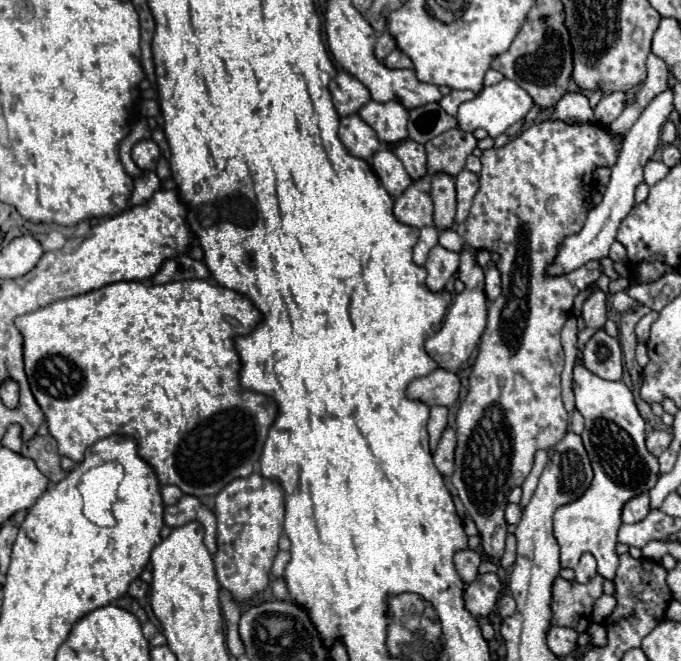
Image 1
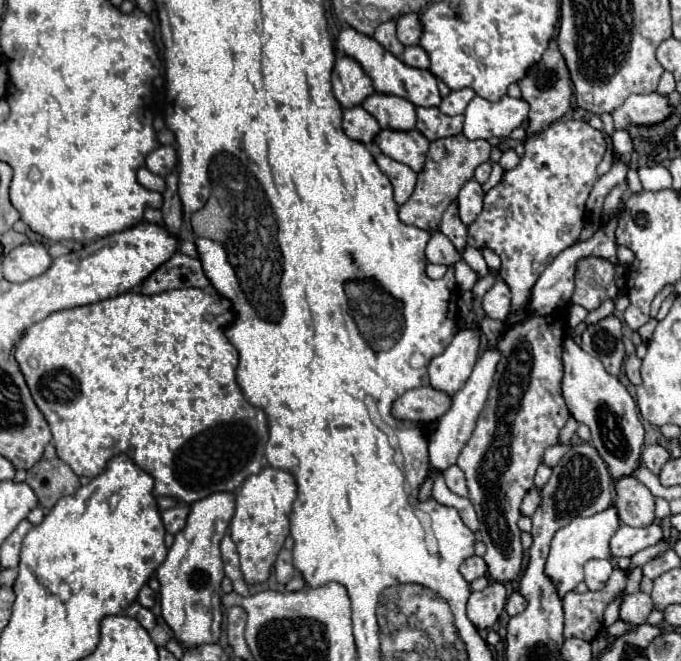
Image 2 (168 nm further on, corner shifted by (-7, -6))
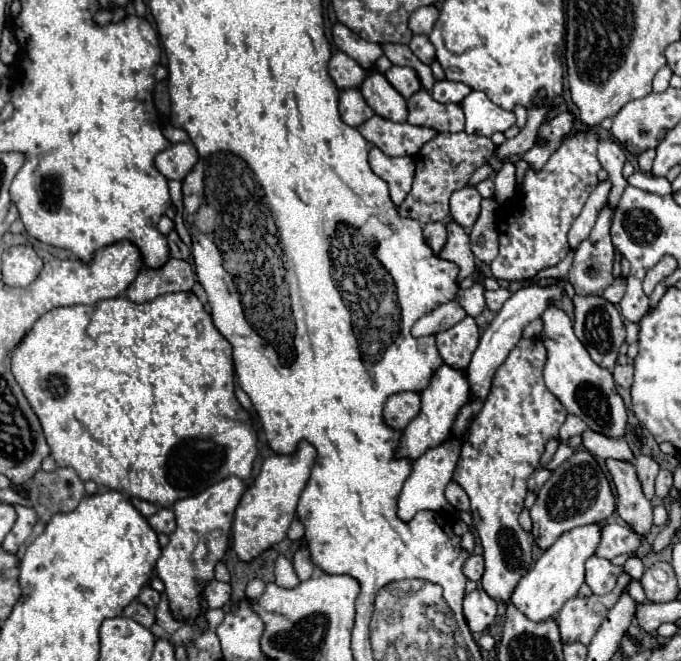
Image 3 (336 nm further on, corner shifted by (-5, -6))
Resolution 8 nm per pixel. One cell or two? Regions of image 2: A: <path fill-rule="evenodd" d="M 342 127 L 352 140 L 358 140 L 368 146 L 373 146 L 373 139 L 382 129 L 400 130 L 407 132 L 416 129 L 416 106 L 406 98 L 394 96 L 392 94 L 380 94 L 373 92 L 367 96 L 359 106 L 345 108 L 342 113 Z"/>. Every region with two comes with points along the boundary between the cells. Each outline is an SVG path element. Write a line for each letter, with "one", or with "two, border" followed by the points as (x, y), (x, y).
A: two, border (360, 105), (376, 119), (381, 129)

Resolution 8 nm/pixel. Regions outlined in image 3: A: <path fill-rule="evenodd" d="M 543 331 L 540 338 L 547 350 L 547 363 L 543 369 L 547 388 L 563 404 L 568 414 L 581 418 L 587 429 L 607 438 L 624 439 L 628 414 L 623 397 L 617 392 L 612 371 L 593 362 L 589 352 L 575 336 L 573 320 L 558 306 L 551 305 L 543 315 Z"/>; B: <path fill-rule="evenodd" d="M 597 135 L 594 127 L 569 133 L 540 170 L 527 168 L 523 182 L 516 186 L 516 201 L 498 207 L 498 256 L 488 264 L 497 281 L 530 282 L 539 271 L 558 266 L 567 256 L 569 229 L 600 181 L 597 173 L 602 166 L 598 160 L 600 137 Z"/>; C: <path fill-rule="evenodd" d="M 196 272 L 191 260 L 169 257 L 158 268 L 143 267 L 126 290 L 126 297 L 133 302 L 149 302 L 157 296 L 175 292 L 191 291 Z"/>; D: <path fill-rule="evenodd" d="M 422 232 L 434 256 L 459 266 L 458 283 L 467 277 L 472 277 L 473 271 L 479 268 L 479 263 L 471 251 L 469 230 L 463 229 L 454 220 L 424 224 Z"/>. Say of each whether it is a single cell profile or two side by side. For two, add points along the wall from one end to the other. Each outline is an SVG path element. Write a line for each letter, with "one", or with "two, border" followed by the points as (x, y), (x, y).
A: one
B: one
C: one
D: two, border (444, 223), (446, 241), (438, 253), (439, 256)

